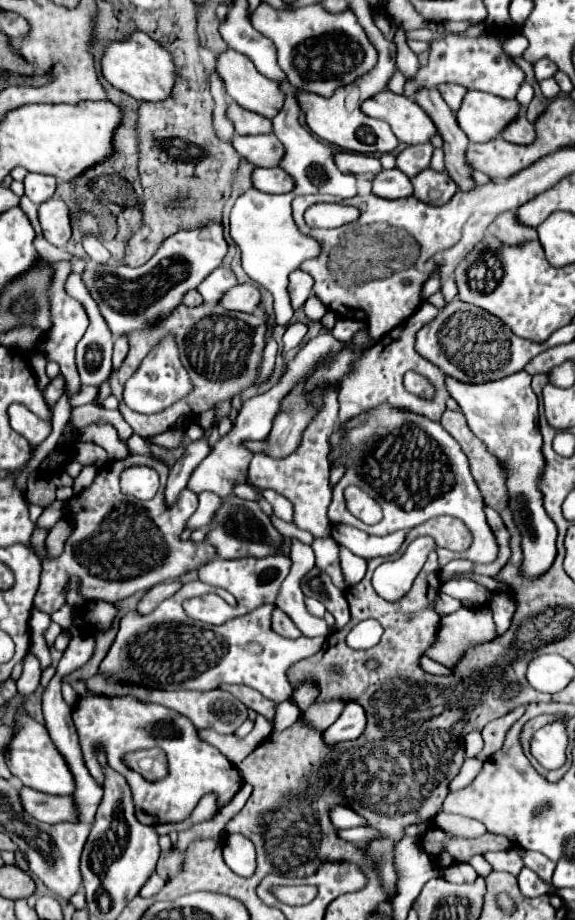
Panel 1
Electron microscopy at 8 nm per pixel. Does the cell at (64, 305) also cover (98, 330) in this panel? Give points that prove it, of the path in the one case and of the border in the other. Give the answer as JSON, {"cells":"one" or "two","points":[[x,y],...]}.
{"cells":"two","points":[[73,273],[66,280],[66,292],[84,305],[89,318],[88,329],[80,342],[78,342],[75,351],[75,363],[81,382]]}

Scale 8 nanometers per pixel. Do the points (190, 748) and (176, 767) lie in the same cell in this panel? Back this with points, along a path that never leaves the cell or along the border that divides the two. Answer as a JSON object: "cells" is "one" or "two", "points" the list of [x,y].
{"cells":"one","points":[[183,757]]}

